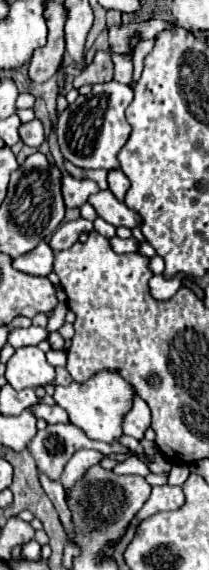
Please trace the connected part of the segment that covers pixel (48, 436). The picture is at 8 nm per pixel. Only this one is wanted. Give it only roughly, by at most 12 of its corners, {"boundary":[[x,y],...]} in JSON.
{"boundary":[[48,424],[30,442],[38,470],[60,478],[80,448],[104,454],[129,451],[144,463],[146,454],[120,443],[94,442],[78,426]]}

